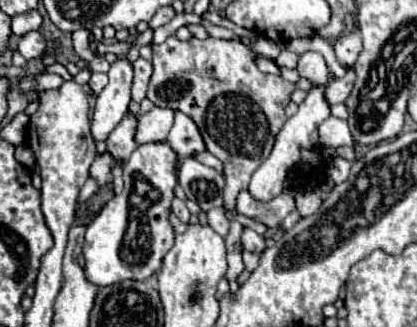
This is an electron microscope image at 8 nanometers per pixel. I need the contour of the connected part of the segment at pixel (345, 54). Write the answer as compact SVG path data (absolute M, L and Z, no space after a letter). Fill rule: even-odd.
M351 32L349 36L343 36L335 42L335 56L339 60L341 66L351 68L357 62L357 56L361 54L361 34L359 32Z

